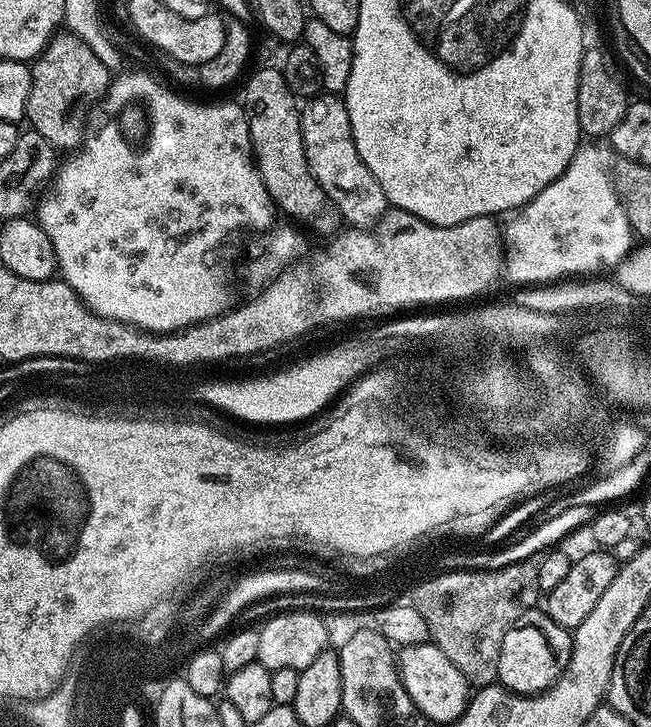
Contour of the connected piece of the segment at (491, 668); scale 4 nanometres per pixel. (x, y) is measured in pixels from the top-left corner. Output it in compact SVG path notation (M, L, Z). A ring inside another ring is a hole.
M537 554L501 568L441 572L411 585L410 602L414 610L426 618L435 644L462 670L469 685L497 683L498 658L506 630L523 612L537 607L536 599L541 599L538 570L542 560L543 555Z

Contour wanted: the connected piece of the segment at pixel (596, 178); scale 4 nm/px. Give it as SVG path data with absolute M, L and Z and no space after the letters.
M585 150L577 151L576 157L570 161L566 166L566 170L558 177L554 182L550 182L550 186L546 186L546 190L542 190L535 196L535 198L528 204L525 204L523 208L519 209L511 217L512 220L507 225L506 223L502 228L502 243L504 245L504 262L502 266L503 275L508 276L508 280L512 283L512 286L529 286L529 285L541 285L550 284L553 281L561 281L565 278L580 277L588 278L593 274L603 273L605 270L603 268L608 268L608 270L615 269L617 264L621 264L624 259L626 259L630 252L633 251L634 243L634 233L627 221L627 218L622 210L620 201L616 196L616 192L613 188L613 179L610 177L609 171L604 170L604 164L595 156L592 152L584 152Z

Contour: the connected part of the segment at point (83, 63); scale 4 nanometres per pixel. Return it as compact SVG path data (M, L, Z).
M67 30L57 31L30 67L32 85L24 114L27 123L32 123L29 124L31 131L42 134L57 150L75 149L86 128L86 109L108 90L110 69L98 62L94 50L90 50L82 38Z

